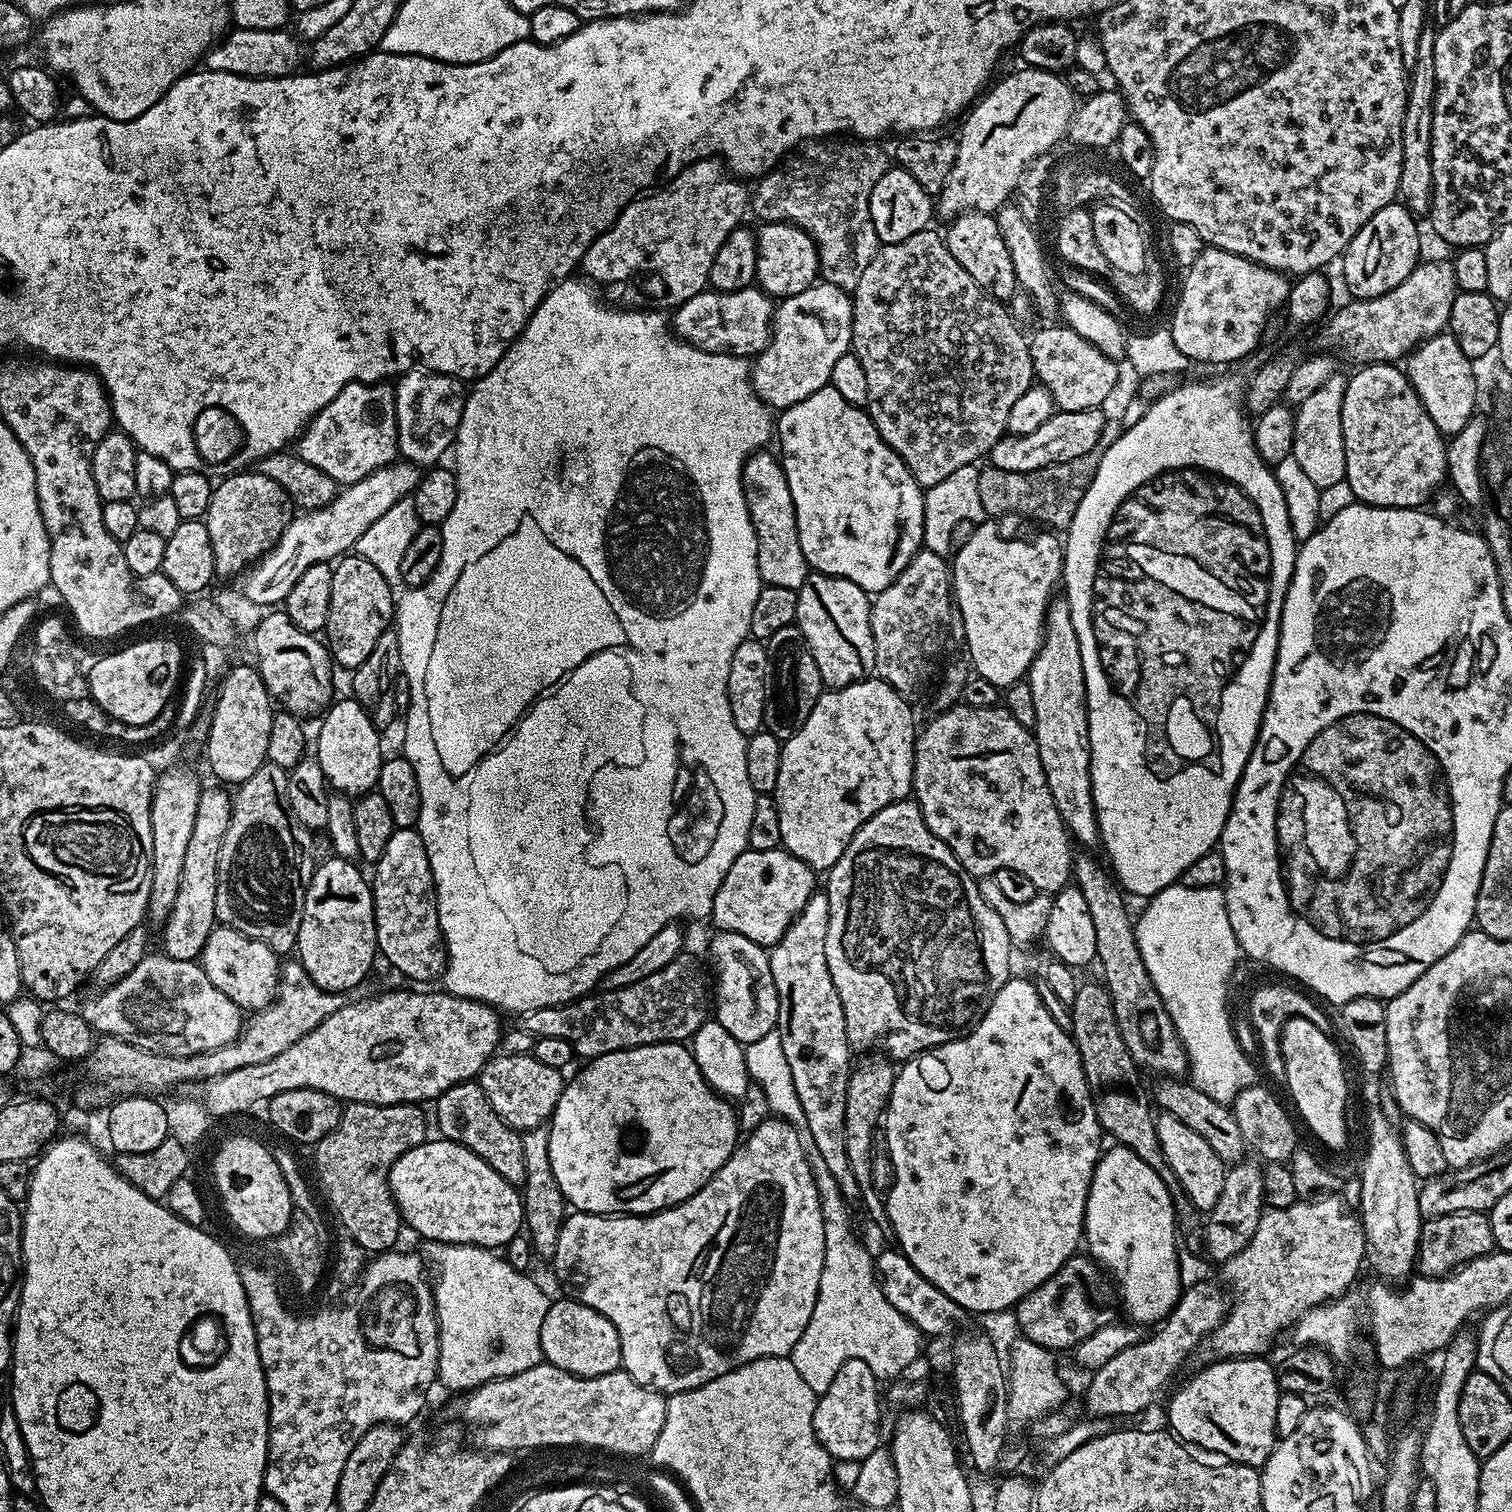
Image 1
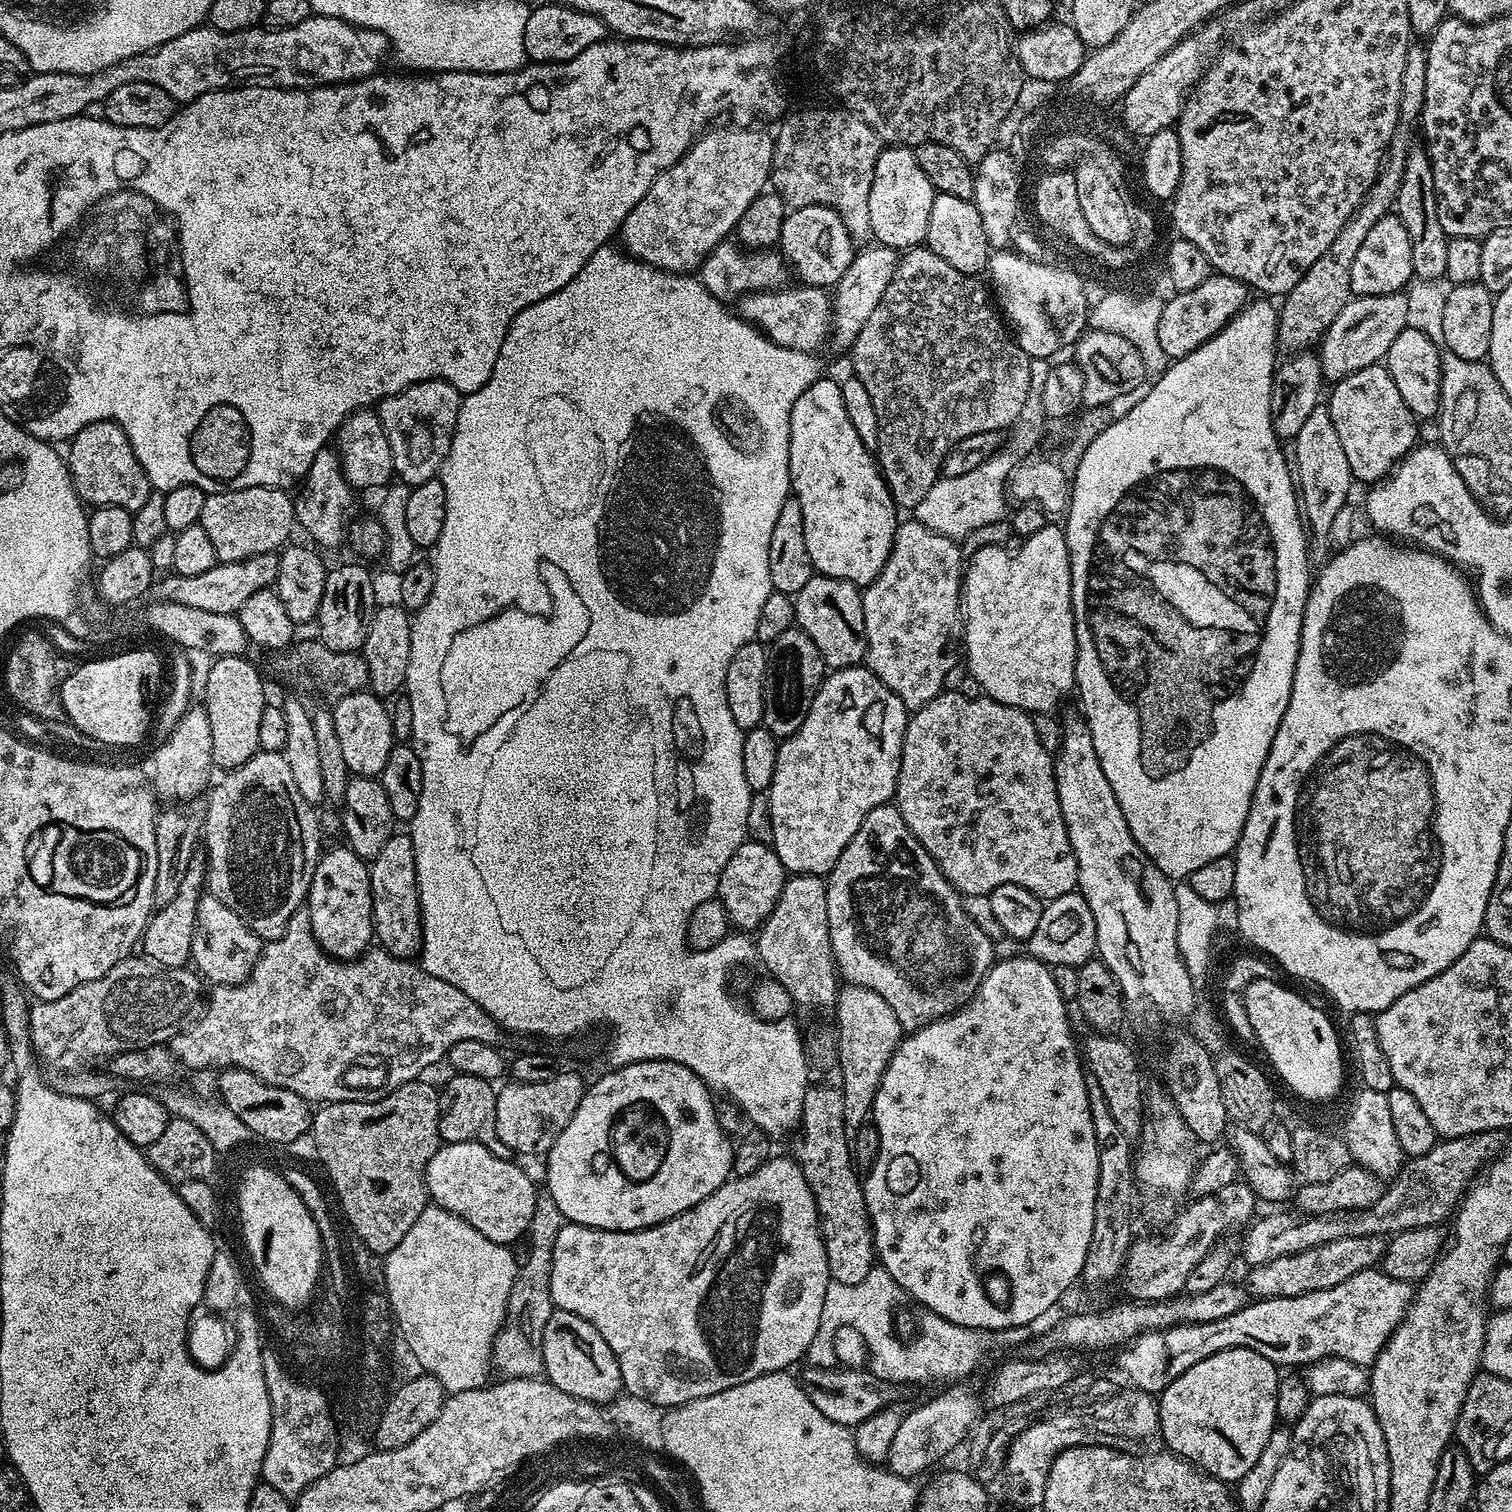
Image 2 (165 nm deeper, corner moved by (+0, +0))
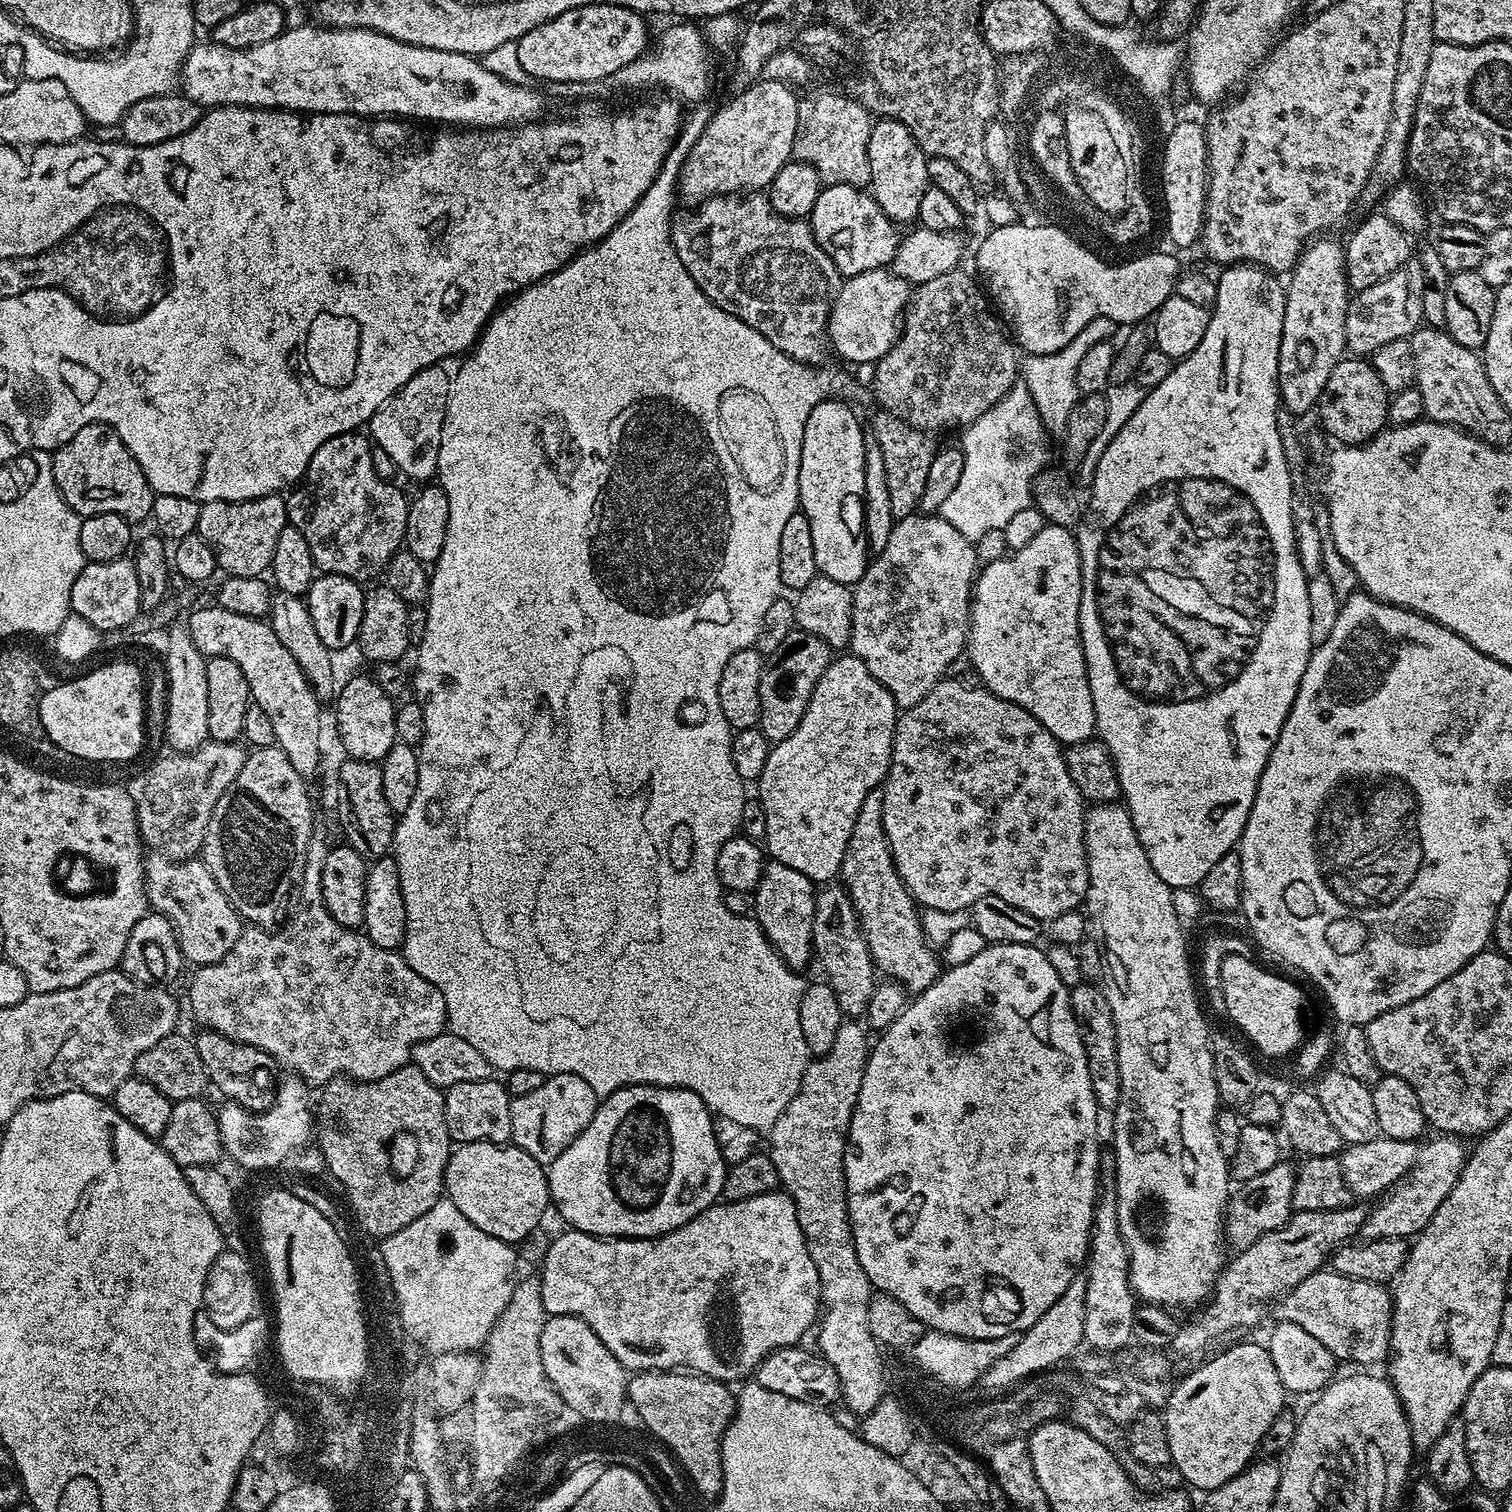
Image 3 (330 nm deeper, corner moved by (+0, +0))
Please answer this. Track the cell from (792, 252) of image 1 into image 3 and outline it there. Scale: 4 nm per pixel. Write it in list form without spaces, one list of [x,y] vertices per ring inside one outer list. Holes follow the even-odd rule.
[[[849,184],[821,187],[810,213],[810,223],[818,246],[828,252],[837,273],[844,278],[889,265],[902,239],[901,233],[896,233],[897,225],[889,220],[876,199]]]

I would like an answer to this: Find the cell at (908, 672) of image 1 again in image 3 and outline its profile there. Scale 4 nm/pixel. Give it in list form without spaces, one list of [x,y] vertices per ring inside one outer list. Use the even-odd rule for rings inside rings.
[[[913,514],[899,517],[893,523],[886,547],[875,553],[862,578],[852,588],[851,655],[859,658],[866,670],[892,693],[897,709],[918,706],[918,702],[945,679],[947,672],[944,671],[965,651],[977,575],[973,541],[962,538],[962,534],[938,514]]]

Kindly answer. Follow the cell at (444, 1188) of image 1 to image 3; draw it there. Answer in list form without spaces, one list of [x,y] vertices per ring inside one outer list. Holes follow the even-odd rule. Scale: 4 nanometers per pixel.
[[[470,1142],[461,1144],[448,1157],[444,1171],[444,1190],[447,1199],[452,1200],[458,1208],[480,1230],[486,1230],[494,1238],[504,1240],[513,1246],[533,1235],[540,1228],[542,1210],[550,1206],[548,1194],[548,1177],[545,1169],[530,1154],[521,1148],[508,1144],[491,1144],[490,1142]]]

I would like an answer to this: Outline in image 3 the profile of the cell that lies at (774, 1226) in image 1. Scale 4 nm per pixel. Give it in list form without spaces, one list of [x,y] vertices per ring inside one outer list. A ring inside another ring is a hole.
[[[783,1190],[775,1192],[763,1192],[762,1194],[754,1194],[754,1198],[746,1198],[745,1200],[729,1200],[727,1202],[717,1202],[711,1208],[707,1208],[704,1212],[694,1217],[690,1222],[686,1222],[682,1227],[668,1232],[665,1236],[654,1236],[651,1238],[605,1238],[603,1236],[591,1236],[588,1232],[578,1232],[569,1230],[561,1232],[555,1237],[556,1240],[551,1245],[547,1245],[542,1261],[542,1269],[539,1273],[540,1285],[542,1286],[542,1302],[549,1316],[577,1316],[582,1322],[586,1322],[590,1326],[590,1330],[594,1330],[594,1334],[598,1334],[598,1338],[602,1338],[602,1342],[606,1346],[606,1350],[610,1350],[610,1354],[614,1354],[614,1358],[618,1358],[618,1362],[622,1367],[628,1369],[629,1373],[638,1372],[666,1372],[669,1370],[687,1370],[697,1376],[708,1376],[711,1380],[723,1380],[725,1382],[733,1382],[732,1380],[743,1381],[745,1378],[751,1377],[757,1366],[765,1360],[774,1350],[779,1348],[790,1348],[801,1343],[800,1340],[808,1331],[813,1331],[814,1325],[817,1323],[818,1317],[822,1312],[820,1303],[820,1279],[818,1278],[818,1270],[814,1266],[814,1258],[810,1258],[810,1250],[806,1246],[806,1238],[802,1234],[802,1226],[798,1222],[798,1214],[794,1202],[788,1197],[788,1193]]]

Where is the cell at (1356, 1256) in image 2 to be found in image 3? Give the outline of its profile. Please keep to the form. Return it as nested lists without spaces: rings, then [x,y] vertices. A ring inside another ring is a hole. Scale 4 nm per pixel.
[[[1440,1134],[1435,1138],[1437,1140],[1430,1141],[1425,1148],[1421,1147],[1419,1151],[1417,1151],[1416,1162],[1411,1168],[1409,1168],[1407,1174],[1397,1181],[1396,1184],[1393,1184],[1387,1192],[1383,1193],[1383,1195],[1381,1195],[1379,1199],[1375,1201],[1375,1204],[1377,1203],[1376,1209],[1373,1207],[1371,1211],[1369,1211],[1368,1216],[1364,1220],[1364,1225],[1360,1227],[1359,1235],[1363,1237],[1364,1240],[1377,1240],[1378,1238],[1415,1238],[1419,1236],[1420,1231],[1423,1230],[1423,1228],[1425,1228],[1425,1226],[1430,1222],[1430,1218],[1434,1218],[1434,1210],[1438,1210],[1438,1206],[1442,1206],[1442,1202],[1450,1194],[1450,1190],[1454,1190],[1454,1186],[1460,1177],[1460,1172],[1464,1169],[1464,1161],[1467,1160],[1470,1155],[1469,1149],[1467,1147],[1464,1149],[1465,1141],[1455,1136]]]

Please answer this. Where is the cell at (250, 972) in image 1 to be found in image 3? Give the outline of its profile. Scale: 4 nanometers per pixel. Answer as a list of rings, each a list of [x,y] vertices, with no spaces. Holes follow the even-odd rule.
[[[149,855],[144,861],[144,892],[151,911],[160,912],[171,920],[180,953],[192,966],[213,964],[230,954],[238,942],[242,921],[234,906],[222,894],[218,882],[210,874],[203,859],[165,860],[163,856]]]

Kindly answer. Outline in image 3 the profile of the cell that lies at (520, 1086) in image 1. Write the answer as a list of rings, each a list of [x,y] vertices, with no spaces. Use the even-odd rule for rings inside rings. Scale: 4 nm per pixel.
[[[567,1072],[547,1077],[542,1086],[538,1086],[538,1090],[512,1097],[511,1143],[530,1154],[530,1158],[534,1158],[541,1166],[551,1166],[558,1154],[562,1154],[562,1150],[570,1146],[570,1142],[574,1142],[577,1134],[590,1126],[597,1103],[598,1097],[594,1090],[590,1090],[590,1085],[583,1078],[578,1078],[578,1074]]]

